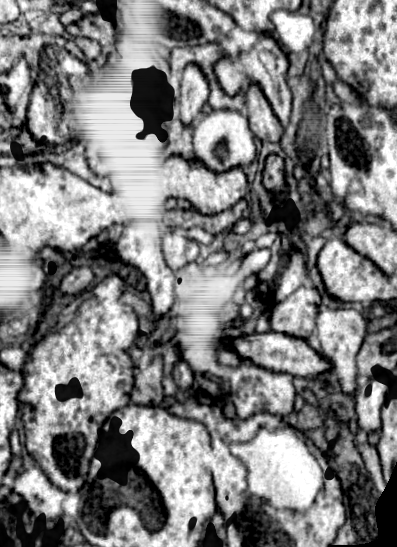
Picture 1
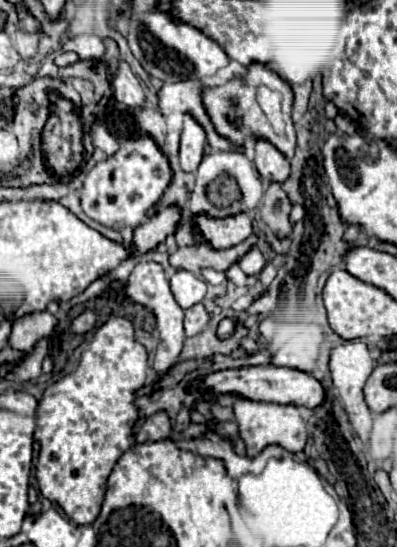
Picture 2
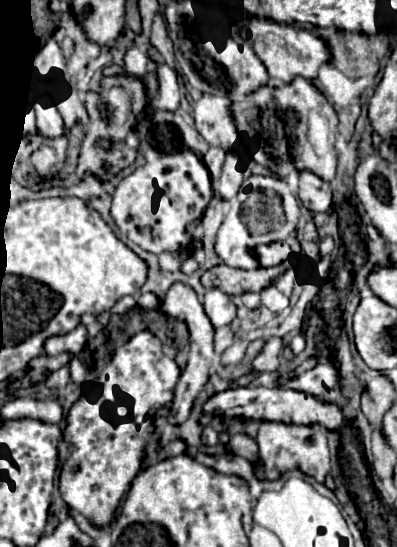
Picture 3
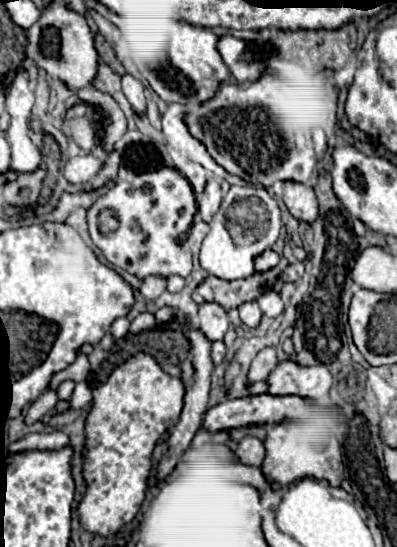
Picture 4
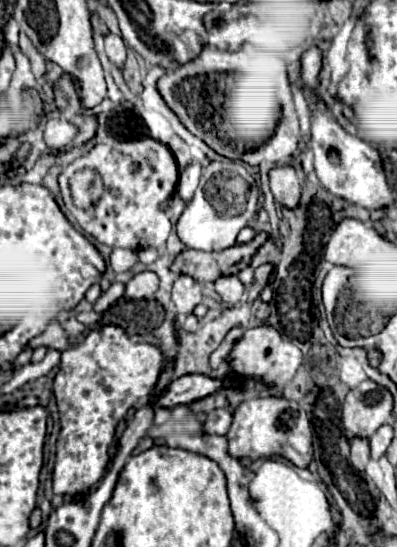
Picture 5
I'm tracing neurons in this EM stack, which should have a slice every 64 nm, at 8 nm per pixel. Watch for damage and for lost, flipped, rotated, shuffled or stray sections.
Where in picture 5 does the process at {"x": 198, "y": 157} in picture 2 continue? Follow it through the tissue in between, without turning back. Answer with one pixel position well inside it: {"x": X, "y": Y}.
{"x": 189, "y": 181}

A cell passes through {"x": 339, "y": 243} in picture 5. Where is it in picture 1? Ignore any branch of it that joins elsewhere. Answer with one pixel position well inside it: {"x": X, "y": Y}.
{"x": 390, "y": 251}

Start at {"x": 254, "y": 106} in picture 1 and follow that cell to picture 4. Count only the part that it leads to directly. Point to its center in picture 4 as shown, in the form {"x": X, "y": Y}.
{"x": 301, "y": 200}

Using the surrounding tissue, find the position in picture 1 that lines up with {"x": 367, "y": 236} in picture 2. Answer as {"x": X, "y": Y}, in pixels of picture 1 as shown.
{"x": 362, "y": 205}

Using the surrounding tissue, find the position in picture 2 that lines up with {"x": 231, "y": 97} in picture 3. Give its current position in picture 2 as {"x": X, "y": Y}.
{"x": 187, "y": 79}

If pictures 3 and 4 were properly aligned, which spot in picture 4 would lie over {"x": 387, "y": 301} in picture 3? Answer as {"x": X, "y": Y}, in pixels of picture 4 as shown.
{"x": 380, "y": 294}

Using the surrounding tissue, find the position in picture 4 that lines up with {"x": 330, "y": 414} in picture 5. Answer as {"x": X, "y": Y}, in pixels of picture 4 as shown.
{"x": 362, "y": 436}

